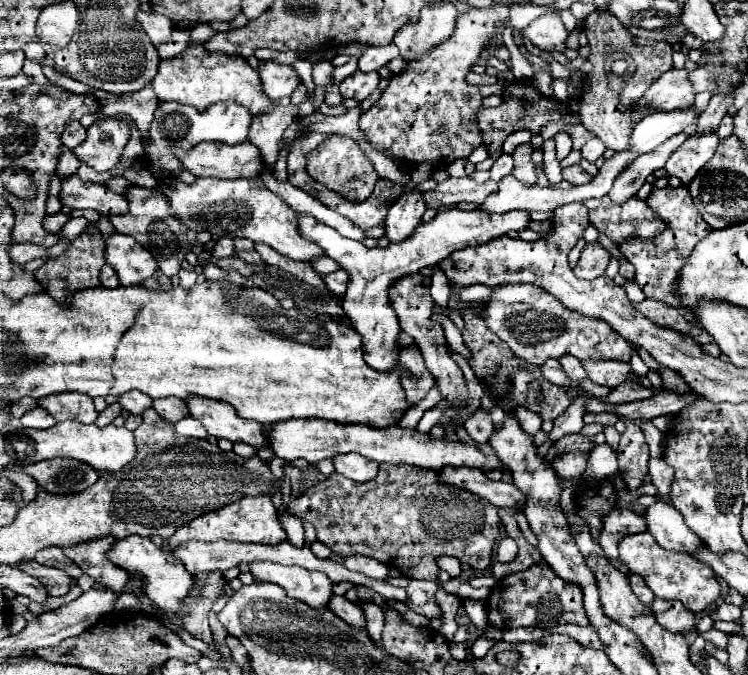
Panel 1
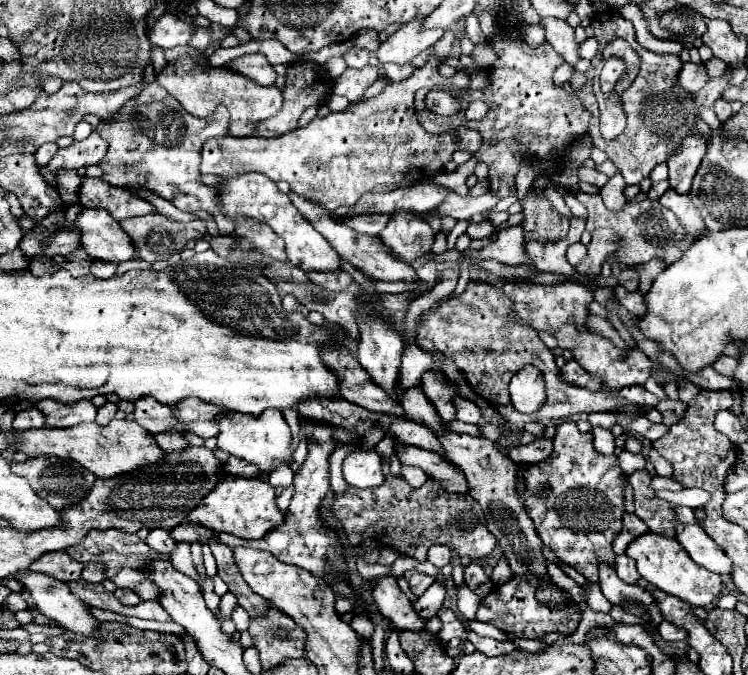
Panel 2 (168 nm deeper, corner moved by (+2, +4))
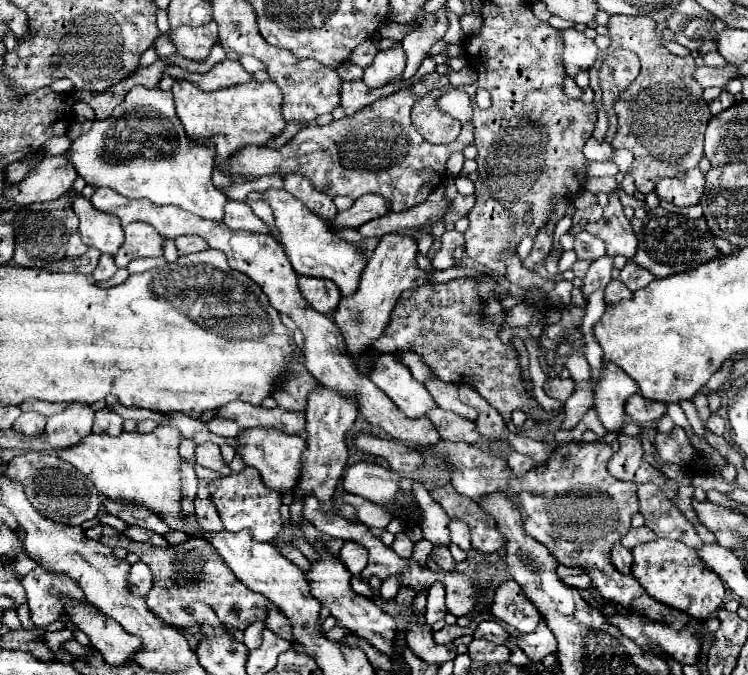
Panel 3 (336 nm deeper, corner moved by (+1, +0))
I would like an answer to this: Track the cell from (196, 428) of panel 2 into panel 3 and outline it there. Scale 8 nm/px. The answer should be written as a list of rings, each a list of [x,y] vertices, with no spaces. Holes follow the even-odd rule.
[[[214,418],[208,422],[208,428],[218,434],[218,436],[224,436],[224,438],[236,438],[236,434],[240,434],[242,428],[236,426],[236,422],[226,422],[226,420],[220,420],[220,418]]]

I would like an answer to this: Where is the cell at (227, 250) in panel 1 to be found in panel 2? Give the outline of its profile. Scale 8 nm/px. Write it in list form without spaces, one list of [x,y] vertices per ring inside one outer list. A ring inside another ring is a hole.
[[[157,80],[145,84],[139,96],[131,98],[111,122],[99,122],[95,130],[109,144],[109,150],[97,166],[101,168],[101,178],[119,188],[149,190],[183,212],[207,212],[219,226],[219,234],[231,234],[231,218],[223,218],[219,210],[219,198],[215,198],[215,188],[203,184],[199,164],[201,148],[209,138],[227,135],[229,114],[225,106],[219,106],[211,118],[195,118],[179,106],[167,90],[157,86]]]

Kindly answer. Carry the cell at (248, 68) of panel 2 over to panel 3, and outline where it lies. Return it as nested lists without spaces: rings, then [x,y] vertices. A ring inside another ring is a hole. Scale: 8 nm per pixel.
[[[222,60],[210,72],[201,74],[188,72],[188,70],[179,66],[168,66],[165,74],[196,82],[200,86],[200,90],[204,90],[204,92],[212,92],[212,90],[218,90],[218,88],[228,88],[228,86],[244,84],[244,82],[252,80],[252,74],[246,72],[240,62],[232,62],[232,60]]]

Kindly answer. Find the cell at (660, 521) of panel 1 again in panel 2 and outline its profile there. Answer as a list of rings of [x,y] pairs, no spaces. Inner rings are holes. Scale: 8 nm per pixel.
[[[679,524],[677,540],[699,566],[717,574],[731,574],[731,558],[715,544],[711,536],[707,536],[699,524]]]

